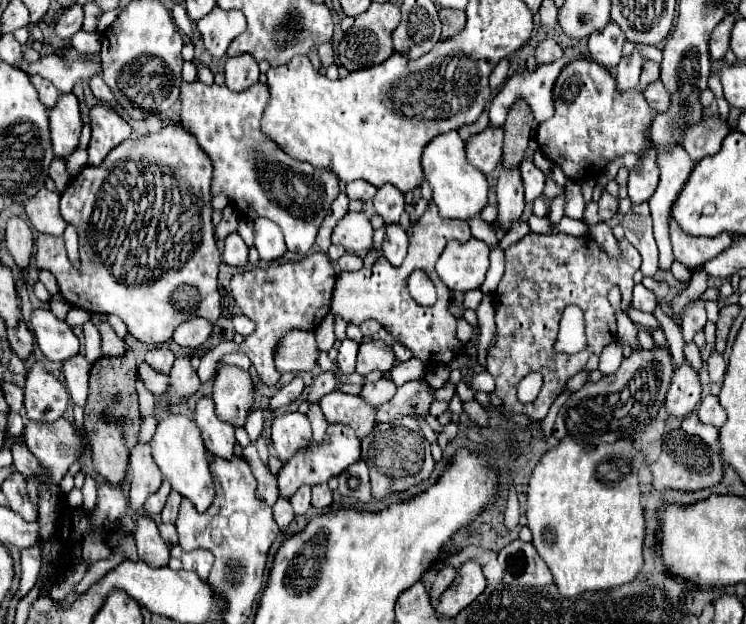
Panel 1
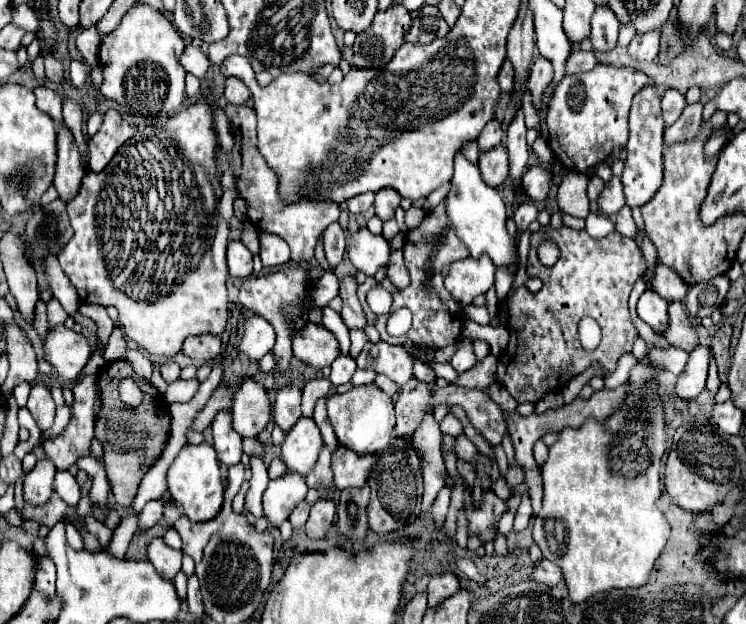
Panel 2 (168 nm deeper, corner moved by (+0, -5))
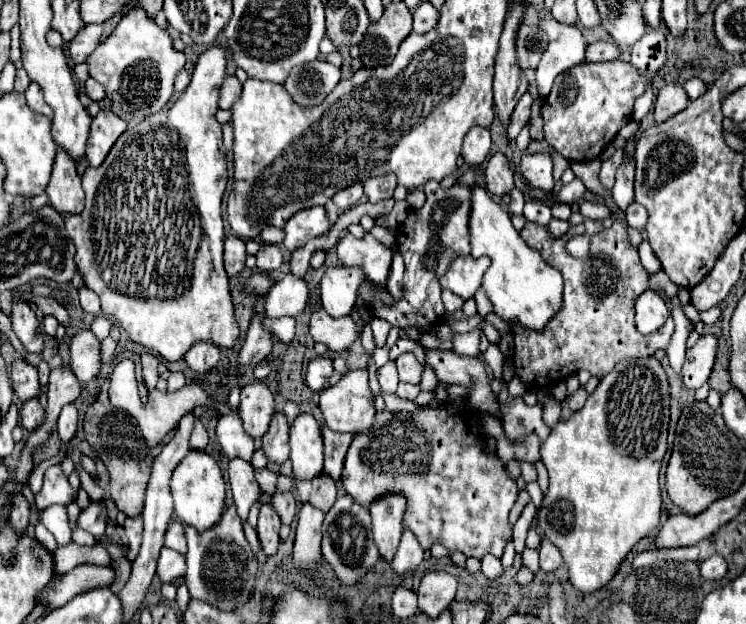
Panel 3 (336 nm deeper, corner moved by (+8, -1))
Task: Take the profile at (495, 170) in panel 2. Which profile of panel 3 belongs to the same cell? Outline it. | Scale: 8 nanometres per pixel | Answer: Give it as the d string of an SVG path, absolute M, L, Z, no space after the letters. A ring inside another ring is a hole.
M494 154L486 164L486 190L494 196L510 194L514 188L514 178L510 162L504 154Z

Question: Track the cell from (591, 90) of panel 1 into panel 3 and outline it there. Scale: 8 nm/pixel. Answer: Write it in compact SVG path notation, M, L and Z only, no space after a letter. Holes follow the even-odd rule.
M628 62L578 64L554 80L552 92L542 104L544 140L566 160L598 158L632 116L634 100L640 94L644 94L644 82Z

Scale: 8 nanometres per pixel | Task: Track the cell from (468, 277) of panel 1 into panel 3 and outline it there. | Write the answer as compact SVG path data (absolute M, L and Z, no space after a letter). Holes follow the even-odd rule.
M460 256L458 260L454 260L454 264L450 264L448 272L440 278L440 284L442 288L448 288L450 292L468 300L480 288L482 276L488 270L488 266L490 266L488 258L476 260L472 256Z

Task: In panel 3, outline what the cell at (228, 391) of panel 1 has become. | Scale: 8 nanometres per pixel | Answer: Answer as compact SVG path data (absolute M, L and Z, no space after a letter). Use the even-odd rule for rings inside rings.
M254 382L242 388L240 392L240 418L244 422L244 430L260 440L270 426L274 410L274 394L264 382Z

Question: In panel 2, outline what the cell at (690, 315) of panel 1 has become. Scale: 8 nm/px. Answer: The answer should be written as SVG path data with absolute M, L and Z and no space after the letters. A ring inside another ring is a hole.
M726 274L716 276L714 280L706 280L700 284L694 284L688 288L688 294L684 298L686 310L690 318L704 318L718 308L730 288L730 280Z

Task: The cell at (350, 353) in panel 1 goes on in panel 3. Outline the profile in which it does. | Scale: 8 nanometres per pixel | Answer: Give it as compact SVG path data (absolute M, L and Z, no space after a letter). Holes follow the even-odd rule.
M328 356L312 358L308 362L308 368L306 368L306 384L308 384L308 388L314 390L314 392L322 390L332 372L334 372L334 368L332 368L332 360Z

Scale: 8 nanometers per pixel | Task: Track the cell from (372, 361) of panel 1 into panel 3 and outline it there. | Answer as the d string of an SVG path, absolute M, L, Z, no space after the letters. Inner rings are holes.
M402 354L396 358L396 366L398 366L398 374L402 382L410 382L410 384L420 384L422 380L422 372L424 366L418 364L414 354Z

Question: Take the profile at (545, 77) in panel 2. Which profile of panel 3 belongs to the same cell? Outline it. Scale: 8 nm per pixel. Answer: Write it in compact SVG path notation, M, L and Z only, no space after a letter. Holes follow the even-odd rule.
M526 92L520 100L518 100L518 104L516 104L516 108L514 108L514 112L512 112L512 116L510 116L510 124L508 124L508 140L514 140L516 136L518 136L518 132L528 124L528 120L530 120L530 112L532 112L532 96Z

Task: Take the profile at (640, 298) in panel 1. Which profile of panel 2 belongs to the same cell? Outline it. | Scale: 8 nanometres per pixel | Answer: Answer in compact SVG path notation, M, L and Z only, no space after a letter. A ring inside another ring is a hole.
M646 290L638 300L638 316L652 326L654 332L660 332L668 324L668 302L660 298L654 290Z

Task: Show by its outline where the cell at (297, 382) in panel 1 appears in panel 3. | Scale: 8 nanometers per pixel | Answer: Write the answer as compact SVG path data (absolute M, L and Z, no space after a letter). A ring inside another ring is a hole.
M278 412L272 418L270 430L264 434L262 438L262 450L268 462L276 462L276 464L284 464L290 458L290 446L288 446L288 424L286 424L286 416L282 412Z

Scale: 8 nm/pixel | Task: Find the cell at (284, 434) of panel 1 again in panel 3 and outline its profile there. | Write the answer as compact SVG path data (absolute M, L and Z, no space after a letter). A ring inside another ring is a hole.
M298 414L290 428L290 460L296 480L312 480L322 472L324 444L320 424L312 414Z

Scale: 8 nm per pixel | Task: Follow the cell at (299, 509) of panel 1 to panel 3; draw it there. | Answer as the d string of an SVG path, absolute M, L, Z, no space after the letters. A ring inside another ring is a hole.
M274 492L270 498L270 504L276 508L282 524L290 524L296 514L296 500L292 492Z

